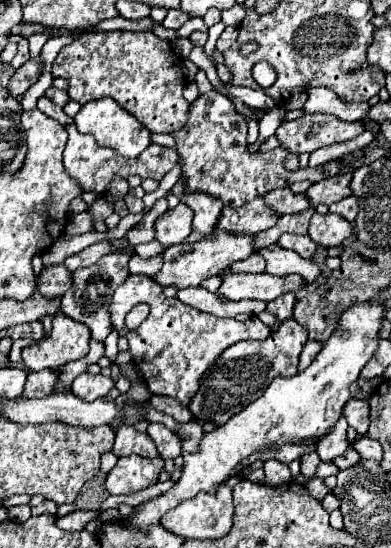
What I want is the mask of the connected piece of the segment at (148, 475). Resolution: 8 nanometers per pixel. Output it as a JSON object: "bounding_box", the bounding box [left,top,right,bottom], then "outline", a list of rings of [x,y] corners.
{"bounding_box":[107,456,165,494],"outline":[[[125,456],[119,458],[117,466],[107,474],[107,490],[111,494],[133,494],[145,490],[159,482],[159,474],[165,466],[161,456],[143,458],[143,456]]]}

